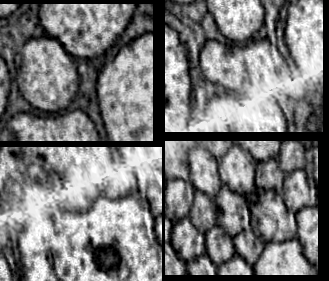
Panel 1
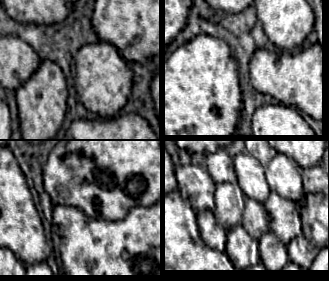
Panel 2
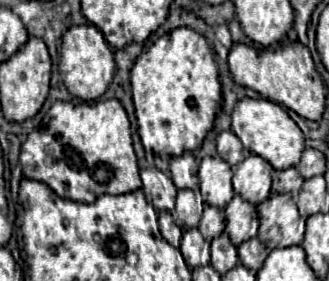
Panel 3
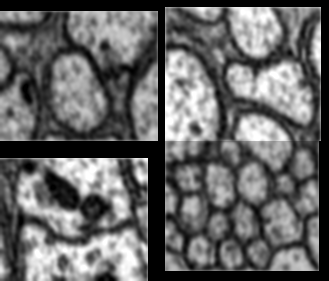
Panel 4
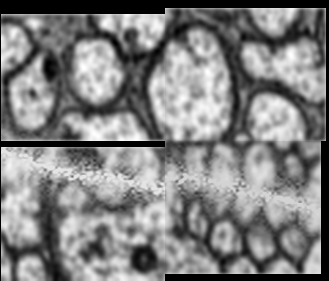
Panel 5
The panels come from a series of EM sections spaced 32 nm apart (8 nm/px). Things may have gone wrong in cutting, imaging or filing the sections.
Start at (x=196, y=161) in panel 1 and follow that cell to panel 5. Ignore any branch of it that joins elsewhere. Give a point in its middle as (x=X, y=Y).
(x=226, y=158)

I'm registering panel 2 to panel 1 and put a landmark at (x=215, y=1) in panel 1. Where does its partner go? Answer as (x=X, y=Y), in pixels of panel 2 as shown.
(x=265, y=9)

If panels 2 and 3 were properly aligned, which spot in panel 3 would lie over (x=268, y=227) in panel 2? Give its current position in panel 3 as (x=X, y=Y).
(x=223, y=230)

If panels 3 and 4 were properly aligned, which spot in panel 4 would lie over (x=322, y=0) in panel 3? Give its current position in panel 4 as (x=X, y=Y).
(x=313, y=15)

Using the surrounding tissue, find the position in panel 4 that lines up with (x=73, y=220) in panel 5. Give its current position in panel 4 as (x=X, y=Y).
(x=37, y=255)

